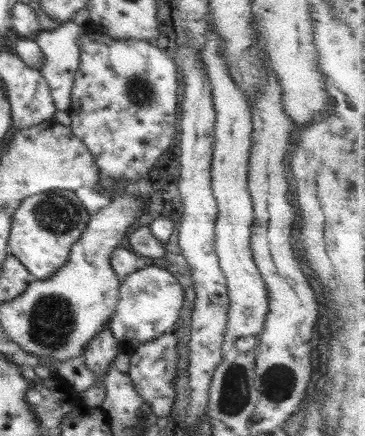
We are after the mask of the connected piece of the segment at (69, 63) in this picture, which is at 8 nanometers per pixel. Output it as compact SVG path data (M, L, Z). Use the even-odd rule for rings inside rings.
M68 21L56 29L41 30L34 36L34 41L40 46L44 54L44 63L40 73L49 85L57 111L67 111L71 108L71 91L79 68L79 37L81 37L81 33L85 33L84 27L76 25L73 21Z

